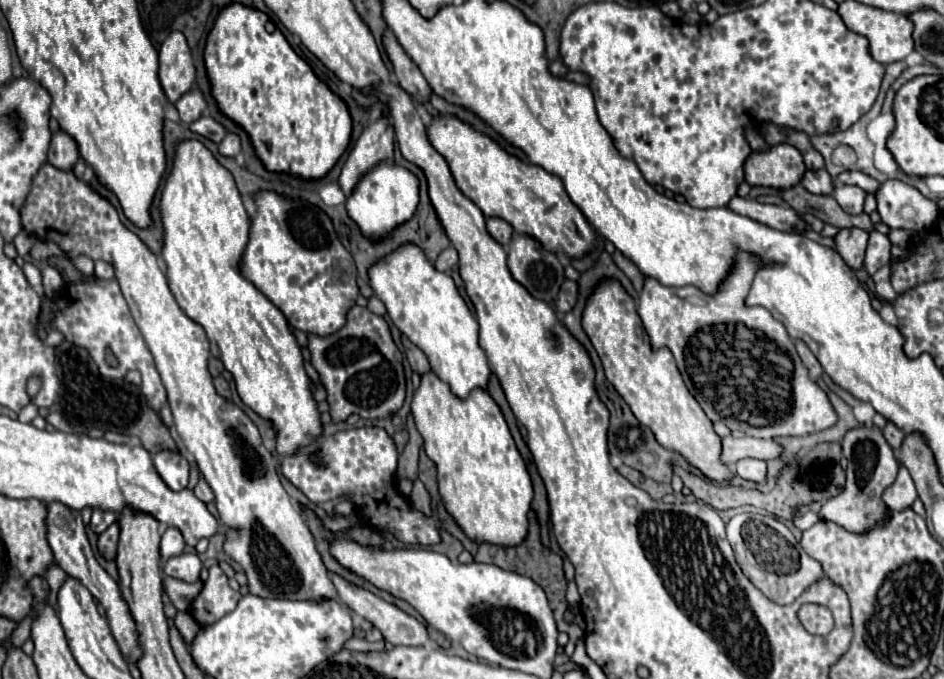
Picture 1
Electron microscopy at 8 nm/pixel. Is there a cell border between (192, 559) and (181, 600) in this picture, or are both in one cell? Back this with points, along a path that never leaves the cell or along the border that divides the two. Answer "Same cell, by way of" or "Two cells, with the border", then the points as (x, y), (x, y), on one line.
Two cells, with the border (163, 575), (172, 576), (174, 579), (185, 580), (185, 582), (190, 583), (198, 582), (200, 580)

